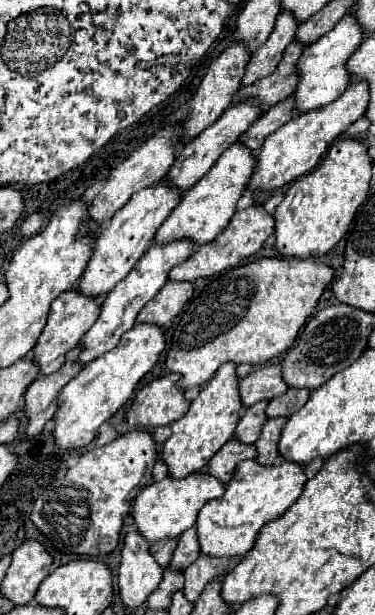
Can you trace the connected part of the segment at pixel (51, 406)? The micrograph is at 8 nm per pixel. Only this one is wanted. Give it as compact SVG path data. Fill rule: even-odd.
M80 347L72 349L66 355L66 363L52 375L38 375L34 383L26 391L26 417L28 425L24 429L24 437L34 437L38 435L46 421L50 421L56 411L58 411L58 393L62 387L76 377L84 369L82 363L78 363L80 357Z

